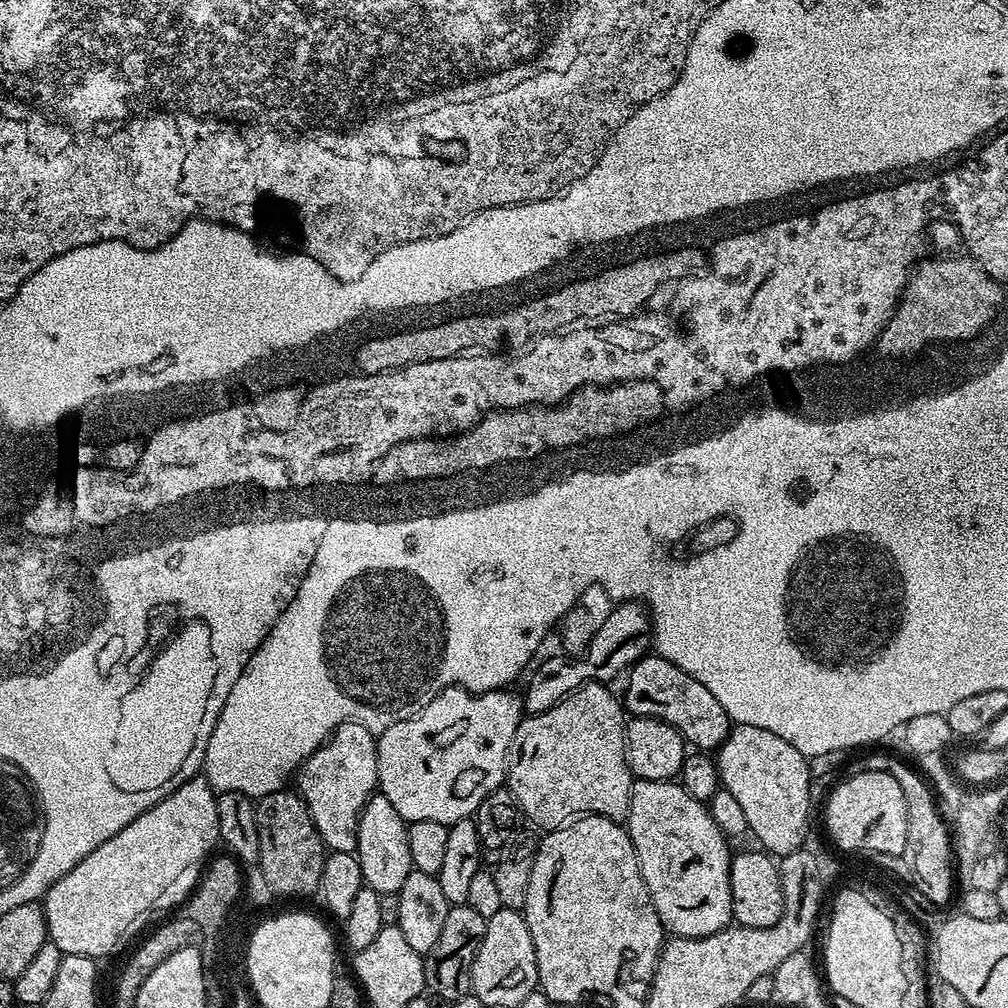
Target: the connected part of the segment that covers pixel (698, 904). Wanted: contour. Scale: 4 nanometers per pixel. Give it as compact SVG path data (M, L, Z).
M633 779L626 831L665 933L702 938L733 923L730 866L734 852L728 849L729 837L714 822L705 801L690 798L675 779Z

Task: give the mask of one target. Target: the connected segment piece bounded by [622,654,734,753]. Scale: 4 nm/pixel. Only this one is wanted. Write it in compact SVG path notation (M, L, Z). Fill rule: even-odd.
M645 654L628 669L628 681L622 691L622 703L633 717L652 716L656 720L666 722L679 730L680 735L693 749L711 753L719 749L732 731L734 725L726 710L698 682L698 678L690 678L686 670L682 670L674 662L655 654Z

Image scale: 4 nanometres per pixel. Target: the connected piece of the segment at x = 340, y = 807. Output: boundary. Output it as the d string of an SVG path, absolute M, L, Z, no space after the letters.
M351 720L340 724L332 731L331 736L320 745L310 758L306 758L300 765L294 776L294 784L298 789L298 795L304 800L304 805L310 810L310 818L318 830L318 834L324 840L325 849L328 852L355 853L358 842L358 822L360 812L366 806L366 802L377 791L380 779L378 778L378 754L376 753L376 736L358 722Z

